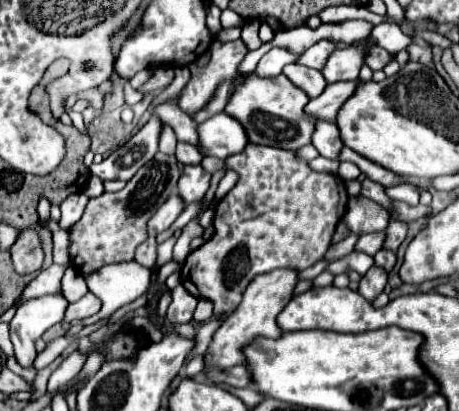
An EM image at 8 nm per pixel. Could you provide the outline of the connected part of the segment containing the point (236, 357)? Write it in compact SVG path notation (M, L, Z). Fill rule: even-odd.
M291 269L271 271L267 275L257 275L249 283L239 307L233 313L229 313L225 317L225 321L221 323L221 327L215 331L213 341L205 353L205 371L211 367L215 367L215 369L231 369L235 365L247 367L247 357L245 357L243 349L247 345L251 345L253 339L257 339L257 337L279 339L283 335L283 331L275 323L275 317L291 301L295 285L297 285L297 271L291 271Z

